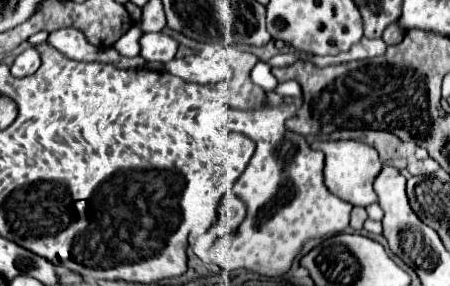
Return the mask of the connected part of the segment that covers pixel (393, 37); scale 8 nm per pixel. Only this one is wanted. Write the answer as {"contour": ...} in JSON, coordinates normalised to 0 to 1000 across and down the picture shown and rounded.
{"contour":[[[880,77],[867,84],[867,91],[853,105],[853,119],[849,119],[849,140],[853,140],[862,161],[893,147],[896,133],[898,108]]]}

